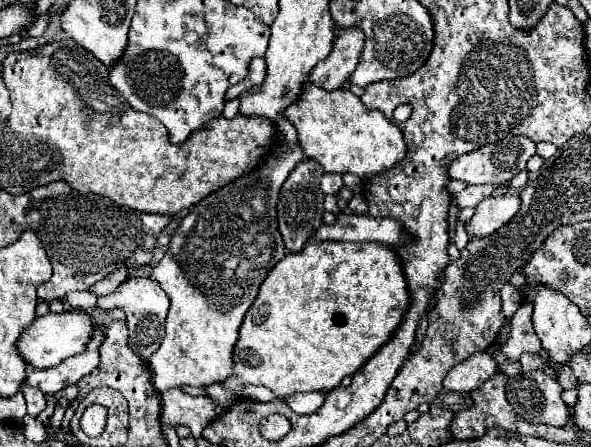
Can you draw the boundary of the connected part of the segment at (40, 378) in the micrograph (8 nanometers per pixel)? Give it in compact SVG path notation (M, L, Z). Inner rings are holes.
M96 325L96 329L92 331L92 337L90 337L84 353L80 353L76 357L70 357L70 359L62 361L56 367L42 369L42 371L30 371L28 377L26 377L26 383L30 387L40 389L42 393L52 393L52 395L62 391L68 385L78 383L84 375L88 375L92 369L96 369L98 357L100 357L98 349L100 349L104 337L106 337L104 327Z

